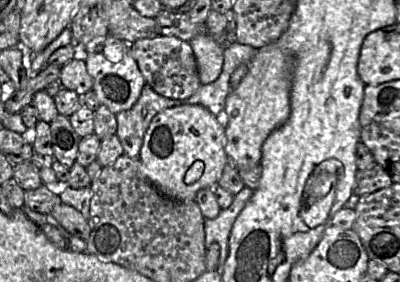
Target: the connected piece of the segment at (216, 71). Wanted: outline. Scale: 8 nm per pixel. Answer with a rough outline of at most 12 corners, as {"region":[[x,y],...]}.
{"region":[[209,33],[189,41],[202,85],[222,70],[223,47]]}

